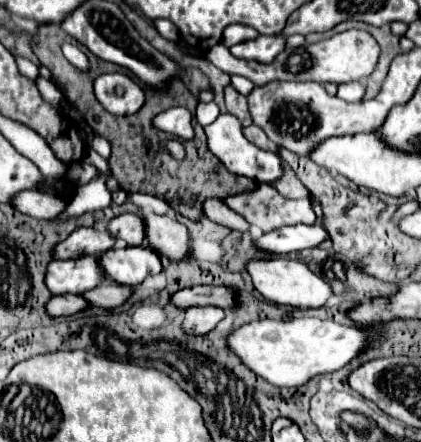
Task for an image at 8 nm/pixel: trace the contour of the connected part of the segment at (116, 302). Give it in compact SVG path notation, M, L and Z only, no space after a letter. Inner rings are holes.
M108 281L108 285L98 285L96 289L84 293L84 297L88 297L88 303L92 307L116 309L116 307L124 305L126 299L130 299L132 293L134 293L134 287L126 287L126 285Z

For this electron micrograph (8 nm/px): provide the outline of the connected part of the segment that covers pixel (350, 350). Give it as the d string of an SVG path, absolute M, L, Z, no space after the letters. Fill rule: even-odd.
M260 319L260 321L252 321L230 331L230 335L226 337L226 345L252 373L256 373L258 377L262 377L274 387L288 389L288 387L300 387L316 375L332 373L344 367L368 345L372 345L374 339L376 339L374 333L338 325L334 321Z

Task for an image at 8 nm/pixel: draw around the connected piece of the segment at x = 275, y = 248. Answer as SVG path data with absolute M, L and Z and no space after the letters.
M316 223L316 225L292 225L292 227L282 227L270 233L264 233L260 239L256 239L256 247L268 253L292 253L292 251L302 251L320 245L322 241L330 239L328 231Z

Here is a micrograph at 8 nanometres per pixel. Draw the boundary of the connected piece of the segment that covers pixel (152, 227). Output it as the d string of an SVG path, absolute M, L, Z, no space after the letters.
M146 213L142 217L148 225L148 245L152 245L152 249L172 261L188 261L192 257L190 235L182 223L156 213Z

